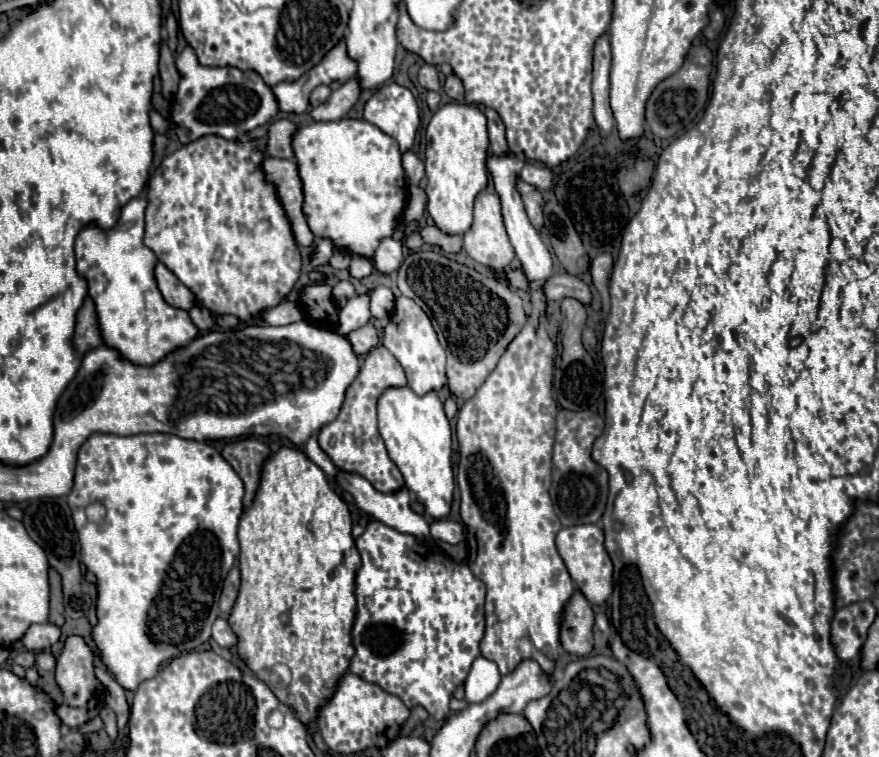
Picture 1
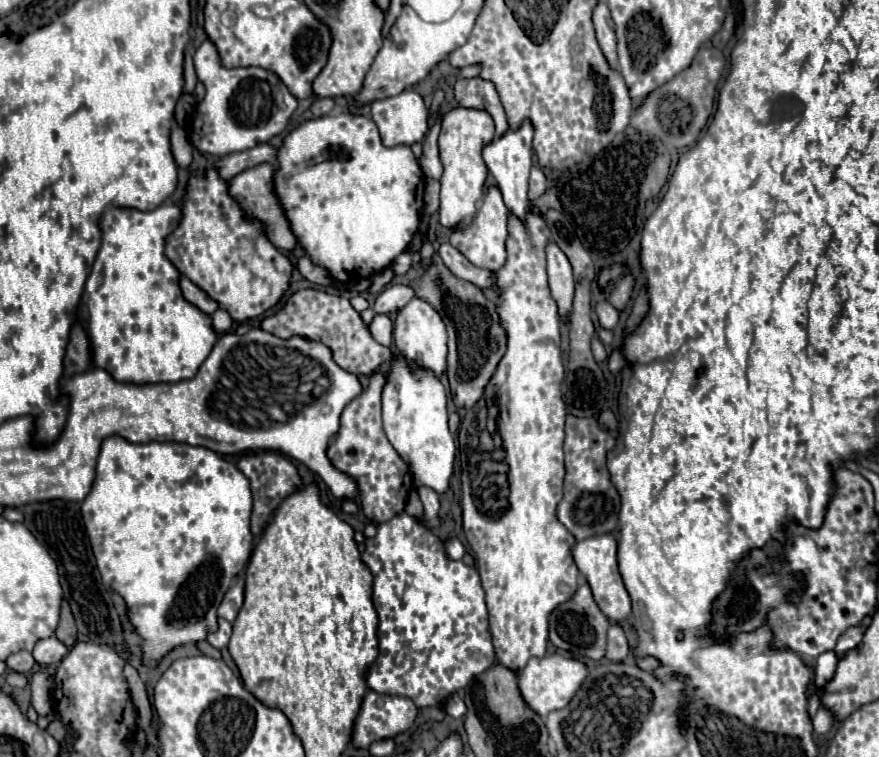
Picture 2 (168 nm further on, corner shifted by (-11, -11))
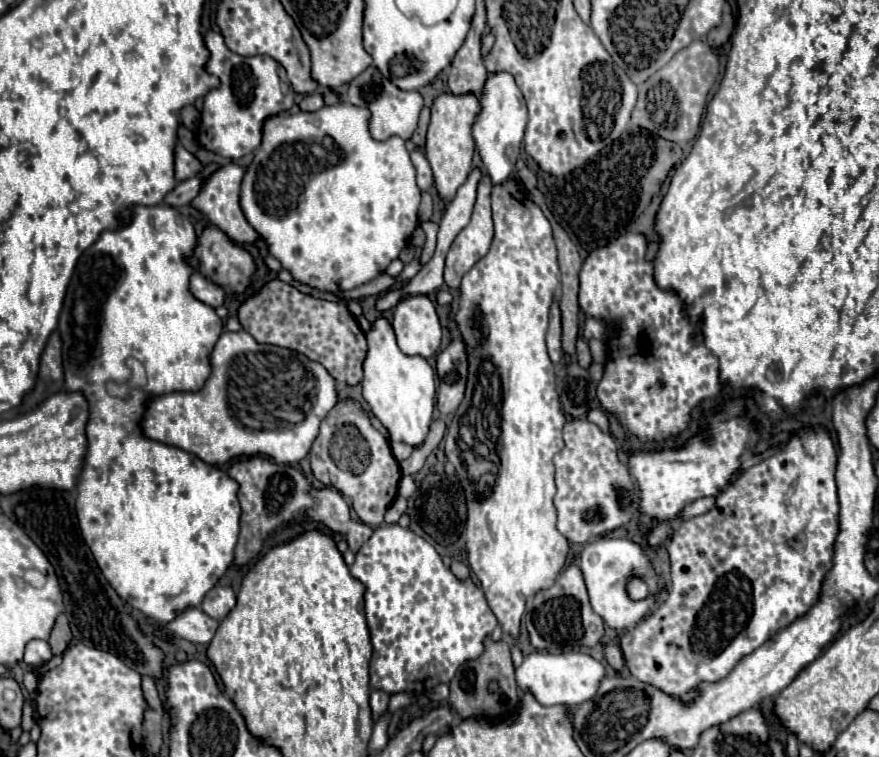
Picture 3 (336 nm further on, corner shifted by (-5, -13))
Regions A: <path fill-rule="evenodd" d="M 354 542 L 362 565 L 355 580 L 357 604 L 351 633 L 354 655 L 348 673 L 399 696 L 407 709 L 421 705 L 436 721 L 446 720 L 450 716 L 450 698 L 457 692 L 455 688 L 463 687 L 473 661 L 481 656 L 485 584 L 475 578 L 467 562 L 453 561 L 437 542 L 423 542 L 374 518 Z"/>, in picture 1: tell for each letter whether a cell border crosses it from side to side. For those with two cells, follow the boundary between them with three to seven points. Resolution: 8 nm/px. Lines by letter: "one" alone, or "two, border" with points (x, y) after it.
A: one

